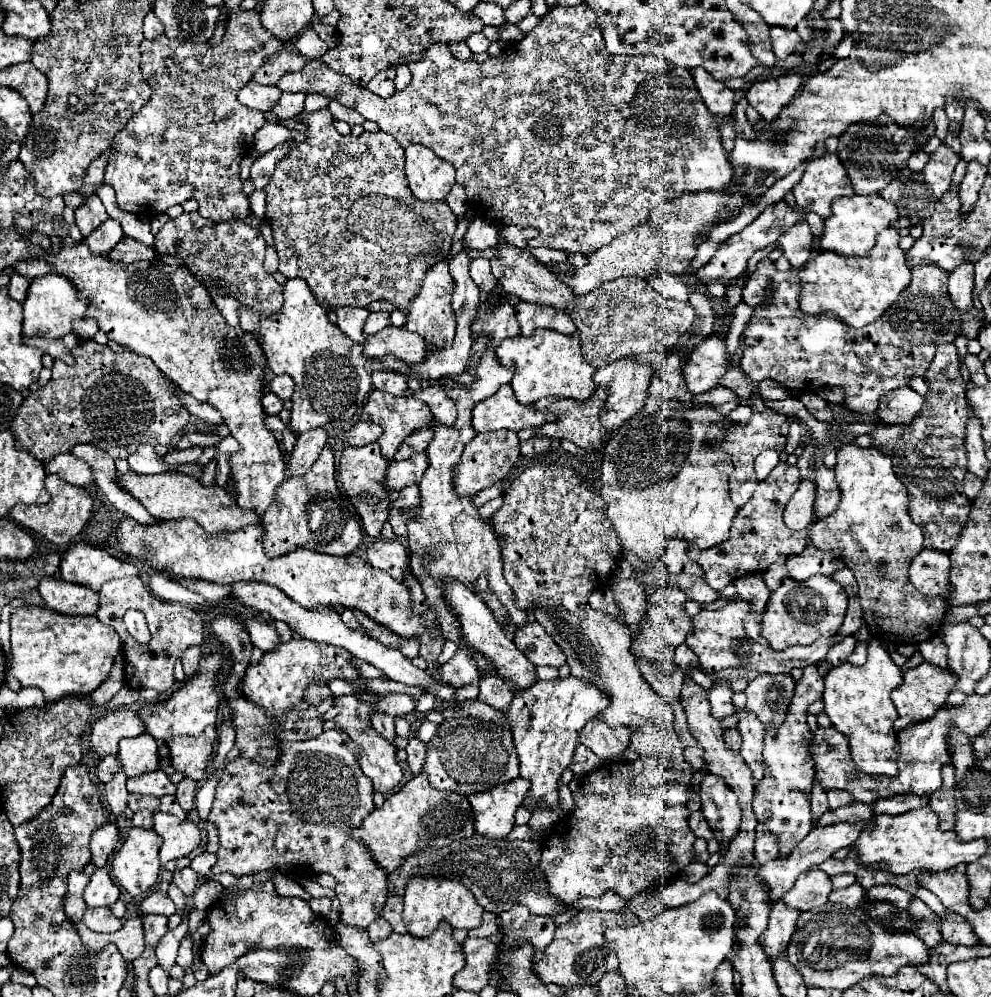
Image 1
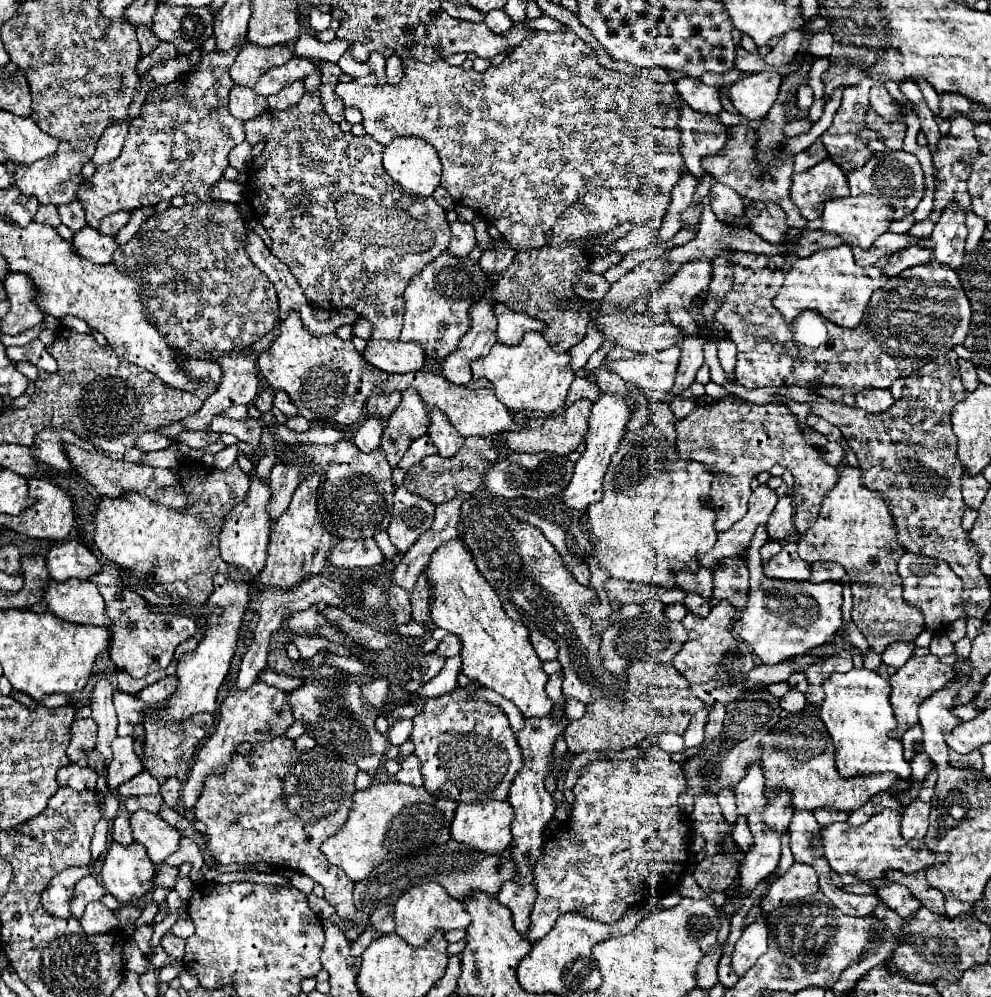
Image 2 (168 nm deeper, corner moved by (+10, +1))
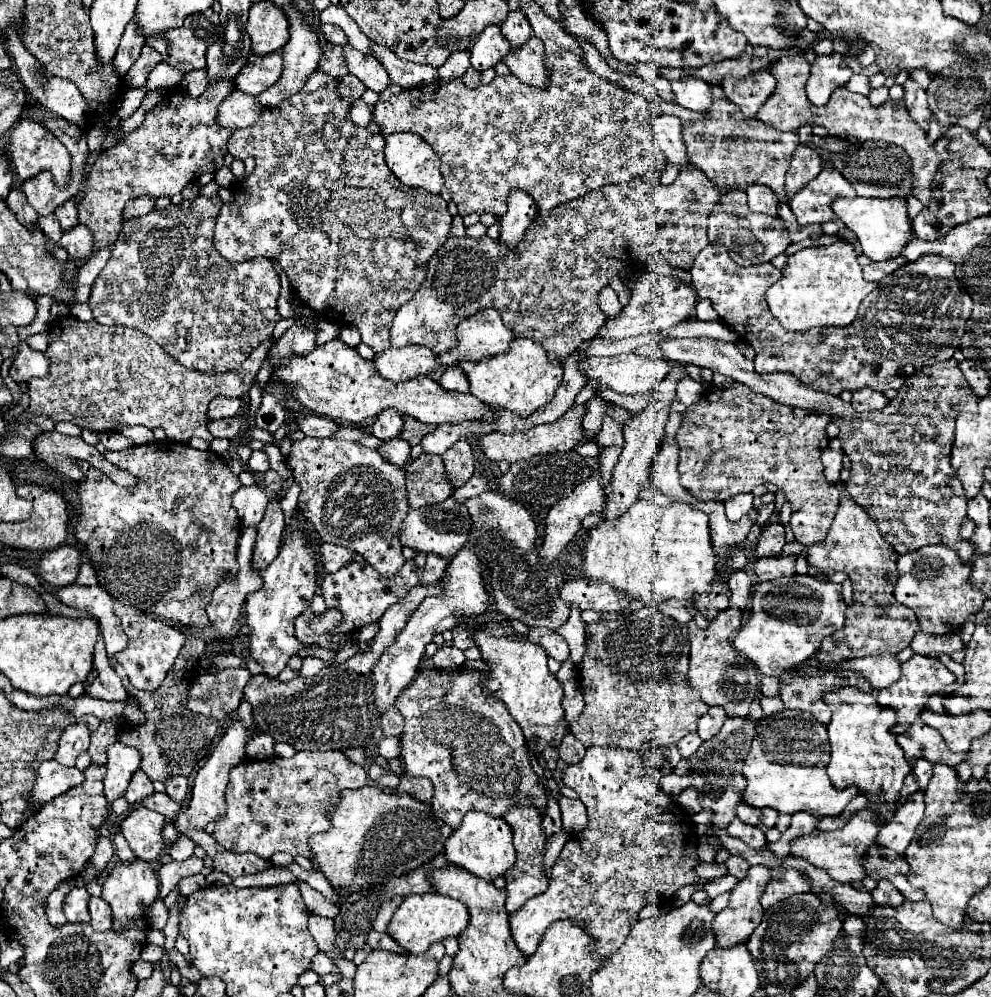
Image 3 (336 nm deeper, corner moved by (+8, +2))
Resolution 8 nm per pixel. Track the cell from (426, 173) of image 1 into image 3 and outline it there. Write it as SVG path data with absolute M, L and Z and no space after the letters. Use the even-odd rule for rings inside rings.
M386 135L386 163L406 187L440 193L444 185L440 173L440 157L420 135Z

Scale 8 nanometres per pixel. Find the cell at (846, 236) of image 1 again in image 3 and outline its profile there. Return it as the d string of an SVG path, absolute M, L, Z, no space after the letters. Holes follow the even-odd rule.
M866 197L836 199L832 205L832 211L858 237L862 253L866 253L872 261L896 259L902 253L902 247L906 247L906 243L914 235L912 221L906 213L906 199L900 199L900 197L890 197L890 199L866 199Z

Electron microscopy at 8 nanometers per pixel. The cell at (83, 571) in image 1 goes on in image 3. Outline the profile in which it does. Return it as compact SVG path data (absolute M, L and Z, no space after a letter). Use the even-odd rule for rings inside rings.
M62 545L46 551L40 559L38 573L50 587L64 587L74 583L80 567L80 553L76 547Z

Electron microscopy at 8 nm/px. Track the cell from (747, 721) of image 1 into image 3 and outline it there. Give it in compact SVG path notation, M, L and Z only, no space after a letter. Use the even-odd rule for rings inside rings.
M740 803L736 807L736 815L738 815L740 821L744 821L748 825L754 825L762 831L768 831L770 827L774 827L776 819L778 819L778 811L774 811L774 809L754 809L746 803Z

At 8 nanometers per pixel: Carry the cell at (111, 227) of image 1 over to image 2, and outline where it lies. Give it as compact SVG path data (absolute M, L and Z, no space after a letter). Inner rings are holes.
M114 212L110 216L106 216L98 228L100 234L110 234L110 236L116 236L118 230L128 222L130 218L130 212Z

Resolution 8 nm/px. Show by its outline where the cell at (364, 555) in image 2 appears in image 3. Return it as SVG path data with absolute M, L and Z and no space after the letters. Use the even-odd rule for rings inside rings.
M322 543L320 547L320 563L324 565L326 573L334 573L340 567L344 567L352 557L352 551L340 545L332 545L332 543Z

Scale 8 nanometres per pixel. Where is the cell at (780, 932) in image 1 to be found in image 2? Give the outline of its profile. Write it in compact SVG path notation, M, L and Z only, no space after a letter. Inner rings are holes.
M760 914L744 928L740 940L736 942L732 952L732 970L738 976L744 976L764 952L768 952L768 920L764 920L764 914Z

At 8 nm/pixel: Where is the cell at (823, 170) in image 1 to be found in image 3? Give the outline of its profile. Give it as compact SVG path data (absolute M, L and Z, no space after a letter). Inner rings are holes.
M822 169L816 179L812 179L802 191L794 195L790 201L790 209L798 219L800 227L812 223L826 223L836 219L832 211L832 203L838 197L856 197L856 191L842 179L842 175L834 169Z

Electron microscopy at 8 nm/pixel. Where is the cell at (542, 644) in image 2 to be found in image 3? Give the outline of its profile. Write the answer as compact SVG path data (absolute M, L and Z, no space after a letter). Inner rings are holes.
M532 627L530 633L528 633L528 639L534 641L536 645L540 645L548 657L554 657L556 661L564 663L568 657L570 657L570 649L568 649L568 643L564 641L562 635L558 635L556 631L552 629L546 629L546 627Z

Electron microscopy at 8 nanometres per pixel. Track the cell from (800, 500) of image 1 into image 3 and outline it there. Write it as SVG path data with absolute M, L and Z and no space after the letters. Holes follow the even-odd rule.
M770 523L762 529L762 535L758 537L758 543L754 547L754 557L778 557L782 547L786 545L784 539L784 527L780 523Z

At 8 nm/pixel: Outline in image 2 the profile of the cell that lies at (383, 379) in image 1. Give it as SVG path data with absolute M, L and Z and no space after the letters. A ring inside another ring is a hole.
M400 392L392 394L380 394L380 396L368 396L368 414L370 416L390 416L394 408L400 404Z

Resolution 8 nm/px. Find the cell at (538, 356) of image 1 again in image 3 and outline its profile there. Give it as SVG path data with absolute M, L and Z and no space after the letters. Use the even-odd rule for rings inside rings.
M514 339L510 351L504 355L482 359L480 363L462 361L460 369L466 373L470 393L486 405L500 405L518 417L532 415L538 407L552 401L556 389L562 383L562 363L550 361L544 347L532 339Z

